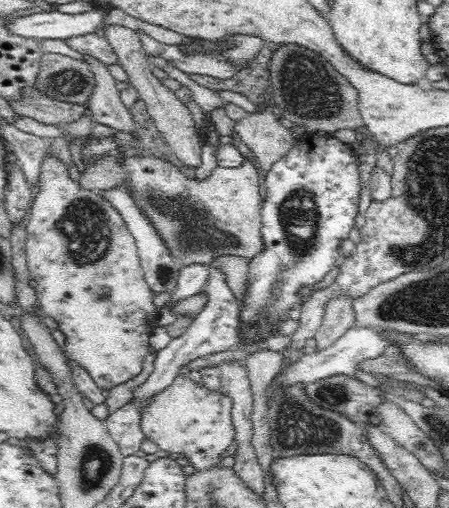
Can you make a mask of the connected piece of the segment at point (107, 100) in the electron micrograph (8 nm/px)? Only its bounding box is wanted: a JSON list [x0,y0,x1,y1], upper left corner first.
[82,53,133,131]

